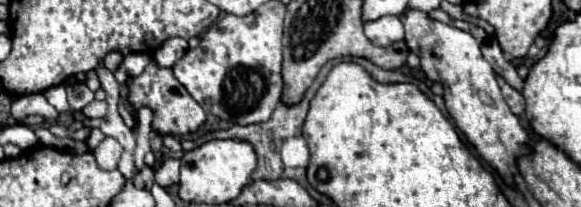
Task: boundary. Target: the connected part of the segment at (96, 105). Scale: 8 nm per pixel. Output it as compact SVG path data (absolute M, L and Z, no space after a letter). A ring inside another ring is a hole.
M92 101L92 103L88 103L88 105L82 109L82 113L84 113L86 117L90 117L90 119L104 117L104 115L106 115L106 101Z

